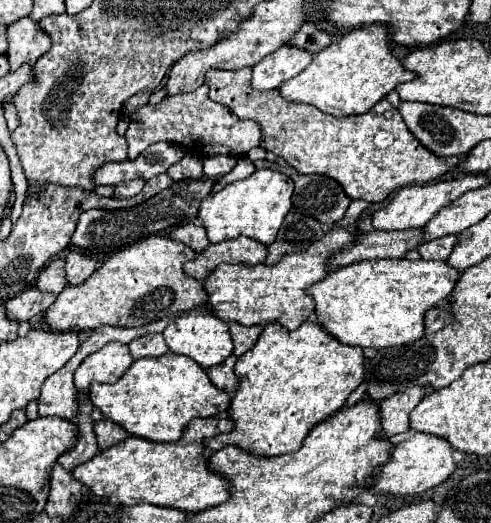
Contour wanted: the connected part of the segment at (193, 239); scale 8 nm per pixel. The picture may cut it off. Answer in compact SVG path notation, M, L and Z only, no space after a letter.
M186 223L186 225L174 227L168 237L174 239L174 241L180 241L184 245L188 245L196 253L202 253L206 249L206 245L210 243L208 237L206 237L206 233L204 233L204 227L196 225L196 223Z

